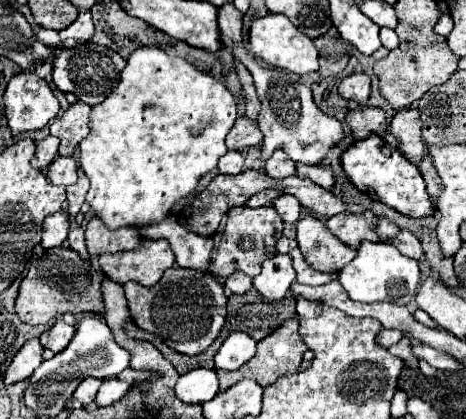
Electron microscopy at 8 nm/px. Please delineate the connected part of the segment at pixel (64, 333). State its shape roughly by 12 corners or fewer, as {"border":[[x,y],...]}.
{"border":[[62,320],[40,336],[44,348],[58,354],[70,344],[74,326]]}

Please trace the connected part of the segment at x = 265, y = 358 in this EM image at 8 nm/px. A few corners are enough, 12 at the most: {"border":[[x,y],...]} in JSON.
{"border":[[296,318],[258,342],[236,372],[216,370],[220,392],[242,378],[260,386],[298,372],[306,348]]}

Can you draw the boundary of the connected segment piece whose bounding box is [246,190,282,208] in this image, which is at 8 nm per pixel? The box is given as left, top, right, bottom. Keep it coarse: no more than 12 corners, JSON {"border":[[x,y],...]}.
{"border":[[262,190],[246,202],[250,208],[272,204],[282,192]]}

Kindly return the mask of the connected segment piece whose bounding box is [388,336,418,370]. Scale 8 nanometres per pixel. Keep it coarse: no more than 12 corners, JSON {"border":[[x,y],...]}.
{"border":[[404,336],[388,348],[412,370],[418,370],[418,358],[410,352],[410,340]]}

